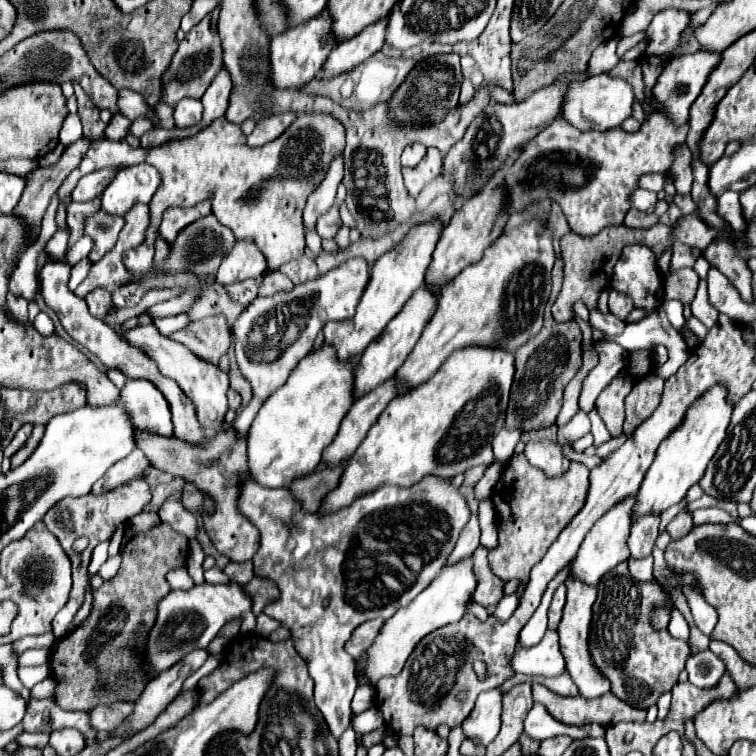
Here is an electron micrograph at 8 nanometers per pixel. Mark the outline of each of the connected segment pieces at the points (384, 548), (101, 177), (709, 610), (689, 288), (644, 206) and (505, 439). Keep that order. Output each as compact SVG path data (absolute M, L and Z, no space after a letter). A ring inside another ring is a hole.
M425 476L411 488L381 486L369 494L359 496L347 508L319 514L305 512L301 502L285 488L269 490L257 482L245 482L239 498L241 512L257 526L261 540L253 556L255 576L273 580L279 588L279 598L269 602L263 612L291 630L295 650L309 666L309 676L315 682L315 704L321 710L331 734L339 738L351 722L351 698L357 688L355 660L343 648L351 632L371 620L389 620L401 606L407 606L429 582L437 576L449 558L461 528L467 524L471 512L467 500L451 484L451 480ZM347 562L349 562L349 598L347 598Z
M103 168L103 170L95 170L95 172L83 176L73 190L73 200L85 202L85 200L91 200L97 194L101 194L107 188L107 184L111 182L111 178L117 174L117 170L119 168Z
M689 587L683 588L683 593L689 606L691 606L697 628L709 636L717 624L717 610L705 602L701 593L695 592Z
M691 268L671 270L665 274L665 300L681 300L685 306L695 298L699 278Z
M639 188L639 190L633 192L633 208L637 208L637 210L643 210L645 212L651 206L655 206L655 202L657 202L657 194L653 194L649 190Z
M521 428L501 430L501 432L495 434L495 438L493 438L493 452L495 452L497 462L503 462L503 460L513 456L513 450L515 450L519 438L521 438Z

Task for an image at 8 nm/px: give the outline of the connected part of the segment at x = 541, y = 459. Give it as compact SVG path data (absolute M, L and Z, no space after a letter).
M541 440L541 442L529 442L525 446L525 458L531 466L543 470L543 474L547 478L557 478L563 472L567 472L569 468L569 460L563 458L561 454L561 446L553 444L549 440Z

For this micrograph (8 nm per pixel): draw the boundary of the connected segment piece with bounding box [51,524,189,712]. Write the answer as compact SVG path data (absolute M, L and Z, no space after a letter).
M159 524L147 532L139 532L123 546L119 572L93 592L95 602L91 616L81 628L59 642L57 650L51 654L53 672L63 680L57 686L55 700L61 702L65 710L89 712L97 704L119 700L133 702L139 698L147 684L145 664L141 662L141 646L145 644L145 634L149 634L155 622L157 602L169 592L165 574L171 568L185 564L187 550L187 538L175 532L169 524Z

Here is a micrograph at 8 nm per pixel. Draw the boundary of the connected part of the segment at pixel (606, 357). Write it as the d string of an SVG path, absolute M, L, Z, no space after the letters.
M598 343L594 348L599 355L599 363L583 381L579 407L588 414L594 407L595 400L620 370L627 366L629 353L615 343Z

